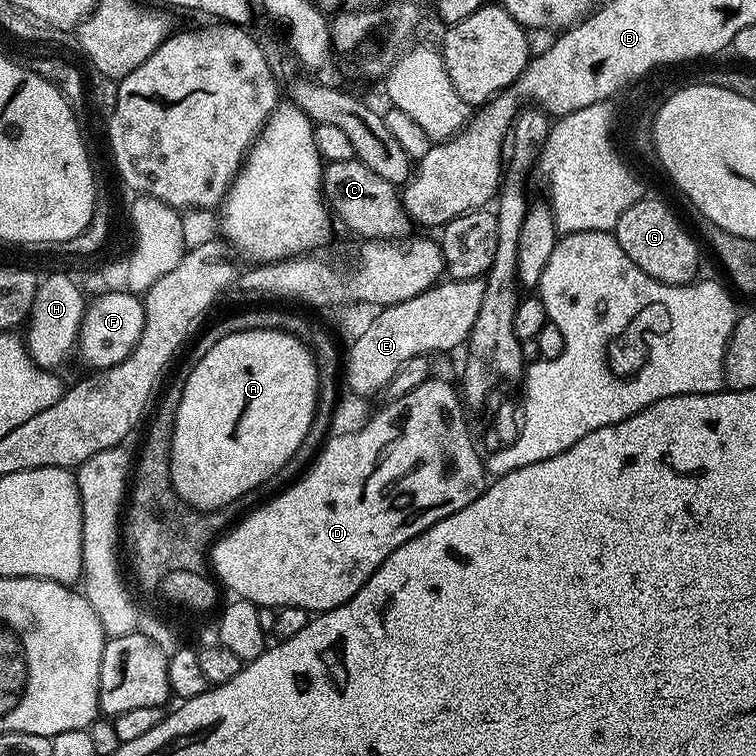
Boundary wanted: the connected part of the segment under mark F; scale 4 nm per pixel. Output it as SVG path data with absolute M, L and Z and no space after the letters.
M127 290L108 291L101 291L87 301L84 317L80 322L78 356L81 356L92 370L109 368L126 359L139 342L144 325L144 301L137 293Z

